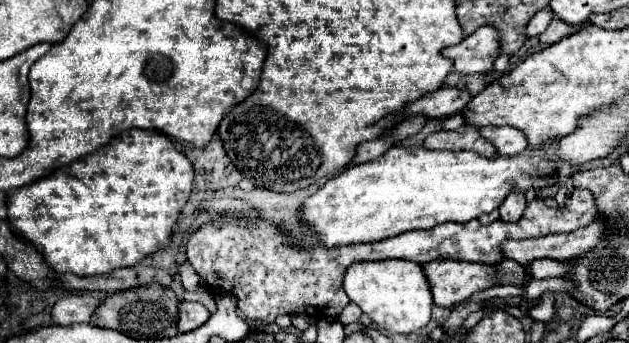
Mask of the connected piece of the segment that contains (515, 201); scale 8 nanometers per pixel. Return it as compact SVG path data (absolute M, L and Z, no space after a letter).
M513 188L513 192L505 198L505 202L499 206L499 214L501 214L501 220L505 222L515 222L521 218L523 210L525 210L525 194L517 188Z

